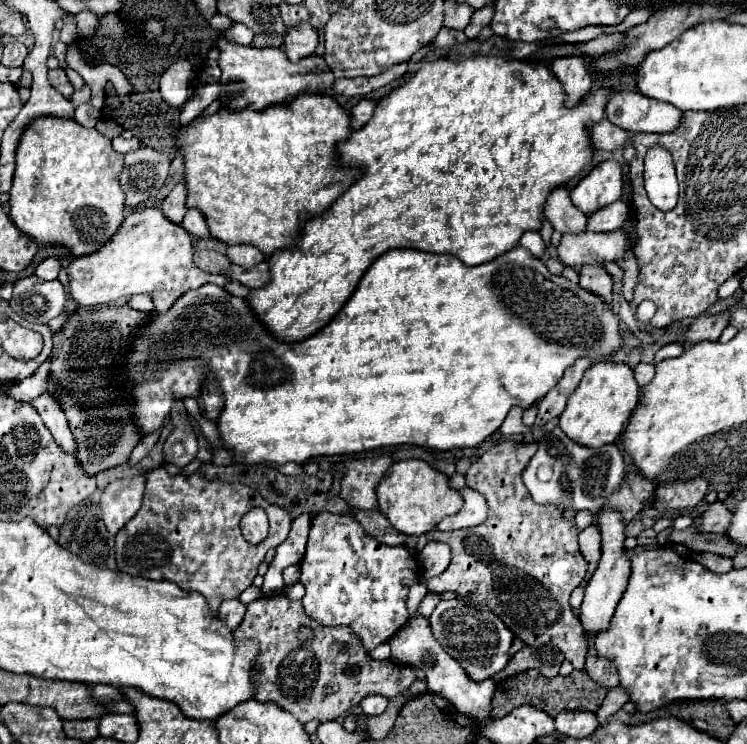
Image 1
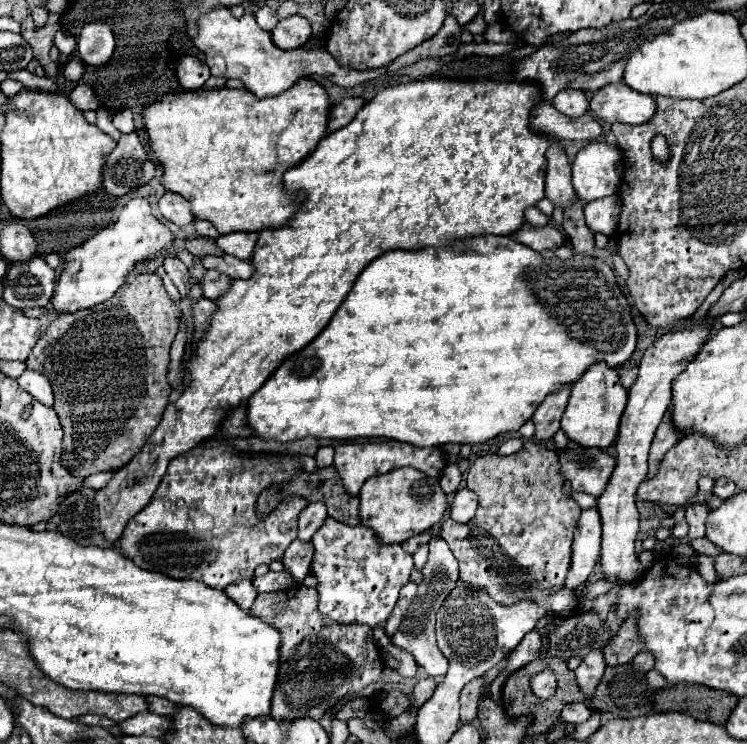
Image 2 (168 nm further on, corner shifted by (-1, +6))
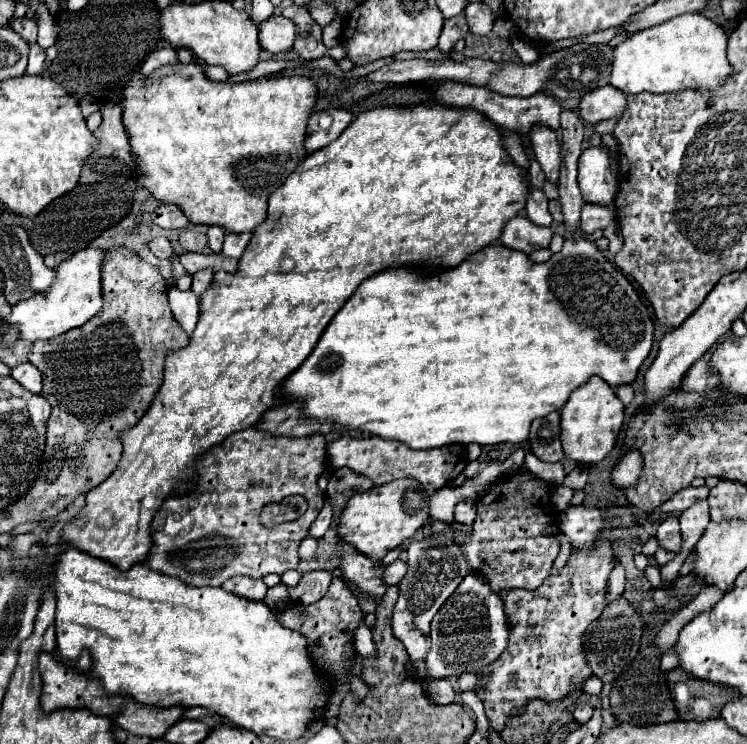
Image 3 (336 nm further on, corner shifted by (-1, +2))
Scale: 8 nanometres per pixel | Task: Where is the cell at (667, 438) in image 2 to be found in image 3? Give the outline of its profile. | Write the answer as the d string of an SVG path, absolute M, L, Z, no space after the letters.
M709 348L703 358L699 358L685 374L685 382L683 382L683 390L705 390L707 384L713 382L713 376L709 376L709 352L713 352L713 348Z

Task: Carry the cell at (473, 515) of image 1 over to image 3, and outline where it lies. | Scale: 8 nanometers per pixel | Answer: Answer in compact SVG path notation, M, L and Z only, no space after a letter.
M463 500L455 506L455 522L457 524L473 524L475 520L475 500Z

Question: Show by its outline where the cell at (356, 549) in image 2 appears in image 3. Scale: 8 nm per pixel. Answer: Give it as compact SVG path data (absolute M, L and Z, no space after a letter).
M339 542L339 550L341 550L341 568L339 570L345 574L345 580L355 582L361 588L361 592L371 594L377 598L377 602L381 602L381 598L387 590L387 586L381 580L381 574L385 568L375 566L373 560L359 554L345 542Z

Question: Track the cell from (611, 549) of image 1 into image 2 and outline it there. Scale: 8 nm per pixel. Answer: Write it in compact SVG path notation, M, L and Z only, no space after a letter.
M691 318L681 322L675 330L669 330L663 334L655 344L651 344L639 364L639 376L635 384L629 388L629 402L621 418L621 428L617 436L617 466L613 470L613 476L609 480L609 486L605 492L597 498L597 510L601 514L601 526L603 526L603 544L601 544L601 572L605 580L617 578L619 584L623 582L635 582L641 578L643 568L635 554L635 536L639 532L639 512L635 506L637 486L647 476L647 454L649 444L653 440L653 434L663 420L669 400L671 400L671 384L677 378L679 372L683 372L687 360L691 360L701 344L707 340L707 332L713 326L709 318L705 318L701 324L693 324Z

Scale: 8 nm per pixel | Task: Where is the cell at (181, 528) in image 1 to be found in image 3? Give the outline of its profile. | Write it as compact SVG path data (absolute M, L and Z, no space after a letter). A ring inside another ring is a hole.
M257 428L241 430L225 438L221 446L211 448L205 456L197 460L199 488L187 496L173 496L163 502L161 510L153 518L153 548L151 556L145 562L151 570L157 570L167 576L175 576L189 586L221 586L229 576L251 576L263 578L267 574L283 574L287 570L297 570L299 544L309 534L317 512L323 508L325 494L319 490L317 480L325 470L327 450L325 436L307 436L307 438L291 438L291 436L269 436L269 432L261 432ZM301 494L307 498L307 512L295 522L285 522L281 526L265 528L259 522L259 514L263 506L271 502L281 502L285 496Z

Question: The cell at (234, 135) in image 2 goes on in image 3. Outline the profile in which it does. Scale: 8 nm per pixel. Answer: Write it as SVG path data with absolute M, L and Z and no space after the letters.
M195 62L191 64L177 64L177 66L165 66L151 76L143 74L133 74L121 88L119 92L119 102L123 108L123 126L127 130L129 142L131 142L131 152L135 158L135 172L137 172L137 184L143 186L145 190L151 192L151 196L161 202L161 204L175 204L183 210L183 214L193 222L193 224L205 224L205 226L221 226L225 230L233 232L245 232L253 230L263 220L267 218L267 198L273 190L277 190L285 178L297 168L299 160L307 156L303 142L305 142L305 128L307 120L313 112L317 98L317 86L311 78L307 76L261 76L257 80L245 80L245 82L213 82L205 76L203 68Z

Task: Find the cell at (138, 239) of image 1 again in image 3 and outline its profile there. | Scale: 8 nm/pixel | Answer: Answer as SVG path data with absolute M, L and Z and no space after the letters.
M85 248L75 252L69 260L63 260L55 270L55 282L37 296L29 300L19 300L7 318L1 318L1 324L17 326L19 338L35 342L35 340L51 340L63 332L79 328L89 318L93 318L103 304L101 296L101 260L105 250Z

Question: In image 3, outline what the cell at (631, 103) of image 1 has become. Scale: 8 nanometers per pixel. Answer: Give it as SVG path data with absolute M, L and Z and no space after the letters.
M603 86L603 88L595 88L593 92L585 94L579 102L579 116L585 122L601 122L613 116L623 114L627 106L625 94L613 86Z

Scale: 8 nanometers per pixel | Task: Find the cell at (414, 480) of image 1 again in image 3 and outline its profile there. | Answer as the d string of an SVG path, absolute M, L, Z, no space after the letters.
M413 478L393 480L383 486L375 486L369 492L361 492L349 500L345 514L337 522L337 536L347 544L353 544L357 552L365 552L371 560L381 560L389 550L397 548L403 540L411 538L427 520L429 494Z

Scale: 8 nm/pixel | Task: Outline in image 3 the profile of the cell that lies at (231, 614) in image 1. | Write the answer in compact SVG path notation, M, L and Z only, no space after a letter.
M233 576L223 584L223 588L227 592L233 592L237 596L245 596L249 600L263 600L263 596L267 592L267 586L263 584L263 580L249 578L249 576Z

